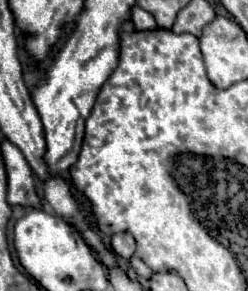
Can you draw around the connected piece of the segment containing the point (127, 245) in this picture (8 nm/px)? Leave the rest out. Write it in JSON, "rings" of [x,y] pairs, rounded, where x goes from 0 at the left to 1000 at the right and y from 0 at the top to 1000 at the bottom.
{"rings":[[[476,797],[452,811],[452,866],[500,893],[532,887],[532,873],[548,866],[548,832],[532,818],[524,797]]]}

